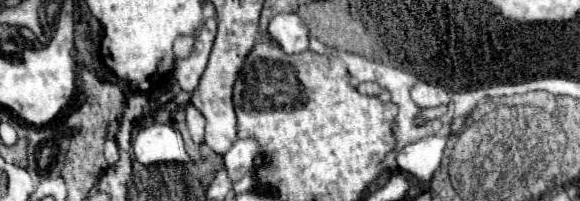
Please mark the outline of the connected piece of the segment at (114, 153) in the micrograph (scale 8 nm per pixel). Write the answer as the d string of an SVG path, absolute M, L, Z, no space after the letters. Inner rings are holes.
M107 138L105 140L105 159L108 163L109 166L114 165L118 159L119 159L119 154L118 154L118 148L116 147L116 143L113 139Z

